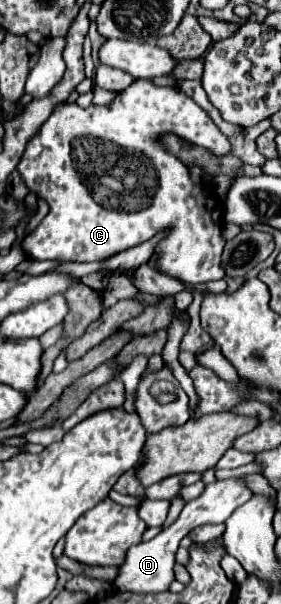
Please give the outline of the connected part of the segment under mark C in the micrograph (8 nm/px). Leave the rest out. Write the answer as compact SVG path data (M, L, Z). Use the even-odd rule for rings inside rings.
M134 80L124 92L120 92L116 98L114 98L114 102L112 104L108 104L108 106L94 106L94 108L80 108L78 104L70 104L70 102L60 102L60 104L56 104L54 106L54 110L52 110L52 114L50 114L50 118L40 126L40 130L26 142L26 150L24 150L24 154L22 154L22 158L20 158L20 162L18 162L18 166L16 166L16 170L20 172L20 176L22 176L22 180L24 180L24 184L26 184L26 188L30 190L30 192L34 192L38 198L42 198L42 200L46 200L48 202L48 206L50 206L50 212L44 216L44 220L22 240L22 250L26 252L26 256L32 256L34 260L64 260L64 262L94 262L94 260L104 260L104 258L110 258L112 254L118 254L118 252L122 252L122 250L126 250L126 248L132 248L132 246L136 246L136 244L140 244L140 242L146 242L146 240L150 240L158 230L162 230L162 228L172 228L172 232L164 238L164 240L160 240L158 242L158 246L156 246L156 252L158 252L158 266L160 266L160 272L164 272L164 274L170 274L170 276L174 276L174 278L180 278L180 280L186 280L186 282L210 282L210 280L220 280L220 278L224 278L224 270L222 270L222 266L220 266L220 254L222 254L222 248L224 248L224 238L222 238L222 202L218 202L218 198L216 198L216 194L214 194L214 190L206 190L206 188L200 188L200 186L194 186L194 182L190 180L190 174L188 174L188 168L176 158L176 156L170 156L168 152L164 152L164 148L156 142L156 138L160 136L160 134L166 134L166 132L172 132L172 134L176 134L176 136L186 136L186 124L182 122L182 120L198 120L198 136L200 136L200 146L206 146L206 148L210 148L212 152L216 152L216 154L228 154L230 152L230 142L226 140L226 136L216 128L216 124L208 118L208 114L190 98L190 96L186 96L182 90L176 90L176 88L168 88L168 86L154 86L150 80ZM76 164L86 164L86 176L82 174L82 172L78 172L78 168L76 168ZM112 166L124 166L124 176L120 178L120 176L114 176L112 174ZM114 178L120 178L120 180L126 180L126 184L124 184L124 192L118 196L118 192L112 192L110 194L110 202L112 202L112 208L104 208L102 204L98 204L94 198L92 198L92 186L90 186L90 180L114 180ZM120 206L144 206L144 208L136 208L136 210L124 210L124 208L120 208Z

